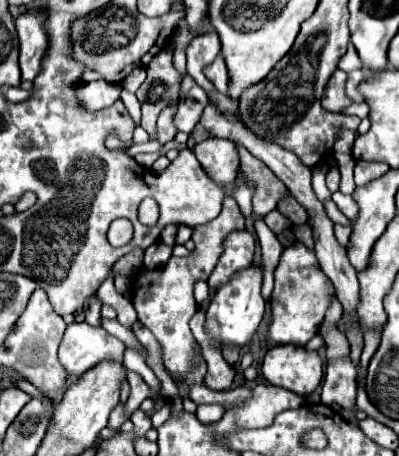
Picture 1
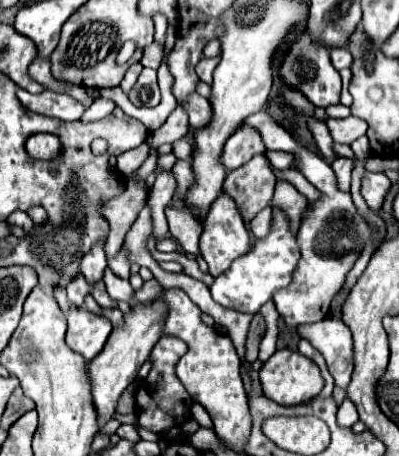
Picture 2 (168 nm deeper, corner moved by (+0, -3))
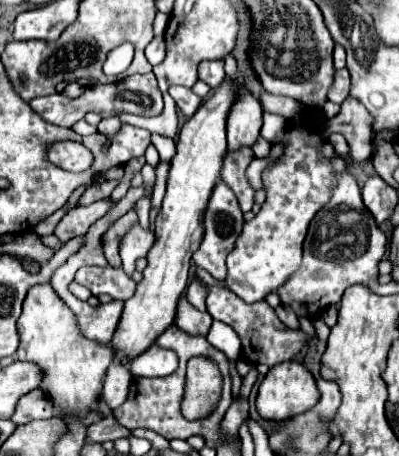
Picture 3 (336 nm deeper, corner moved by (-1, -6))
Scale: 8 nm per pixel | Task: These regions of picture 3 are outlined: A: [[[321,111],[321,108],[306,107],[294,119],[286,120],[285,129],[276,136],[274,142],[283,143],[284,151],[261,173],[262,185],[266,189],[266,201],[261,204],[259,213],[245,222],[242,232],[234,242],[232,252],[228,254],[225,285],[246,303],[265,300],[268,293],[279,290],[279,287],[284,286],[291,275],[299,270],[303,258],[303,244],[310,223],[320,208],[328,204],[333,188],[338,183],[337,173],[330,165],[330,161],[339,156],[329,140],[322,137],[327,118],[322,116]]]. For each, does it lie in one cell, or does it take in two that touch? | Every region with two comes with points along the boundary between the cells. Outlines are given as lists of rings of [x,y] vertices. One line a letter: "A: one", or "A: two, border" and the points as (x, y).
A: one

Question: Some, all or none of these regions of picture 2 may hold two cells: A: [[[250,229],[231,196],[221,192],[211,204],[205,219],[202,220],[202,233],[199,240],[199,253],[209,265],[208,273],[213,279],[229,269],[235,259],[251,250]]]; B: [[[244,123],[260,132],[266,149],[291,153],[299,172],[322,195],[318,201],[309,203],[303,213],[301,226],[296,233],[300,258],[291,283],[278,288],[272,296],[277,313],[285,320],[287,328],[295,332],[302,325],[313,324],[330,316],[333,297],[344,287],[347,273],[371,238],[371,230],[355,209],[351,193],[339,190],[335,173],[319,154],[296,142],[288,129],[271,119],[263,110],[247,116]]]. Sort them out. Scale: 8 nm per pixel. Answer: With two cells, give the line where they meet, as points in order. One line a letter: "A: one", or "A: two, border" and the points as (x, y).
A: one
B: one

